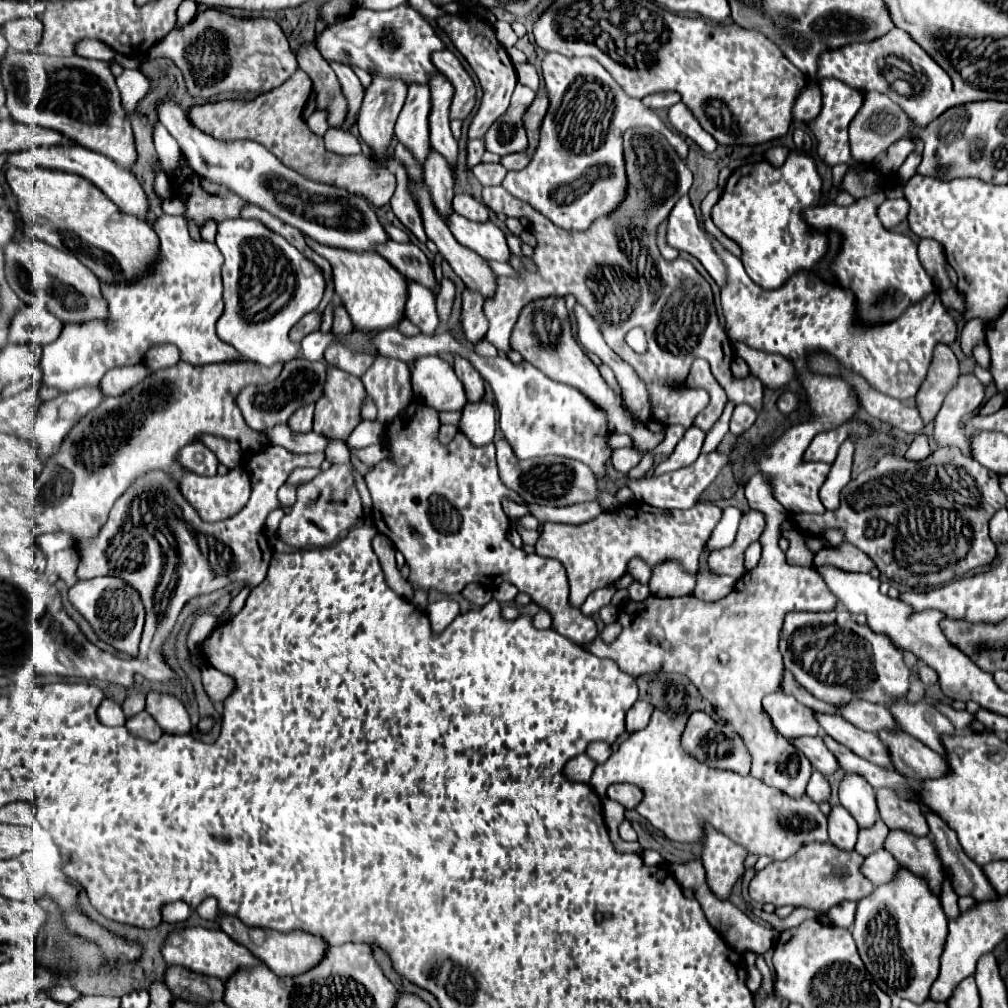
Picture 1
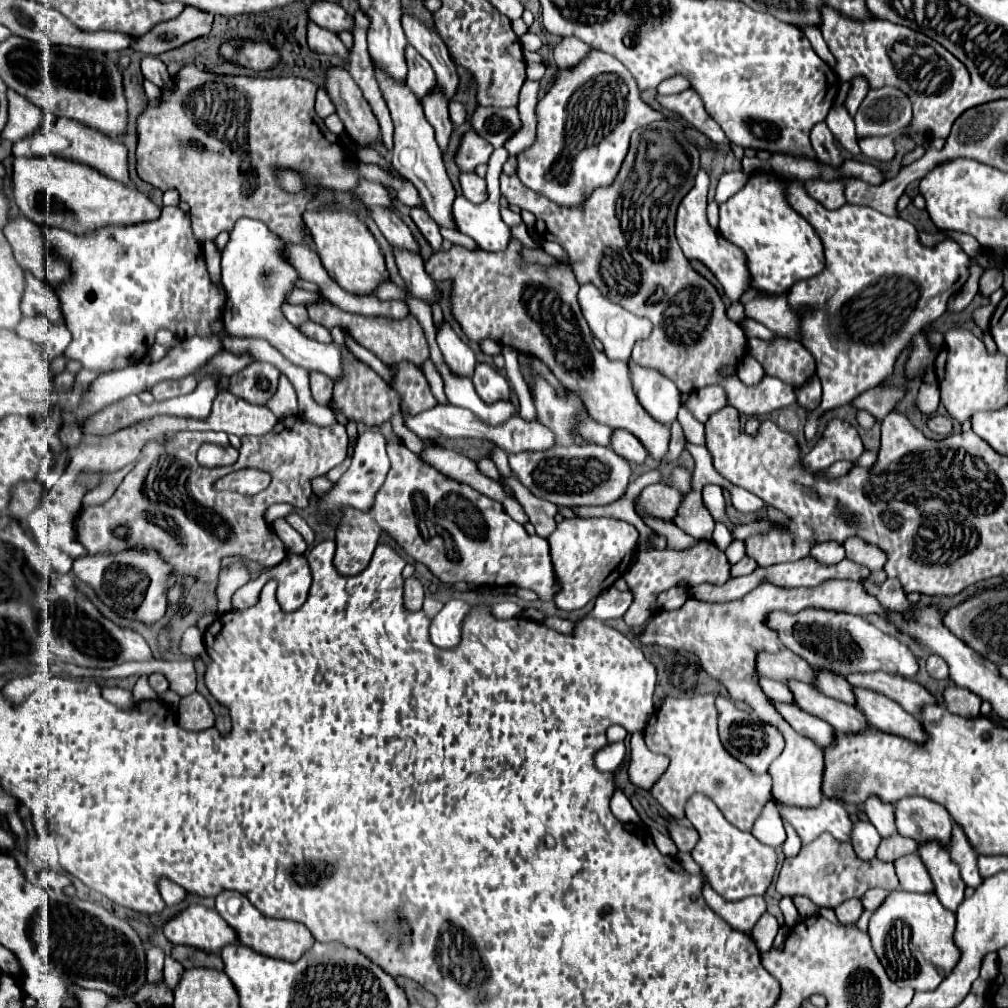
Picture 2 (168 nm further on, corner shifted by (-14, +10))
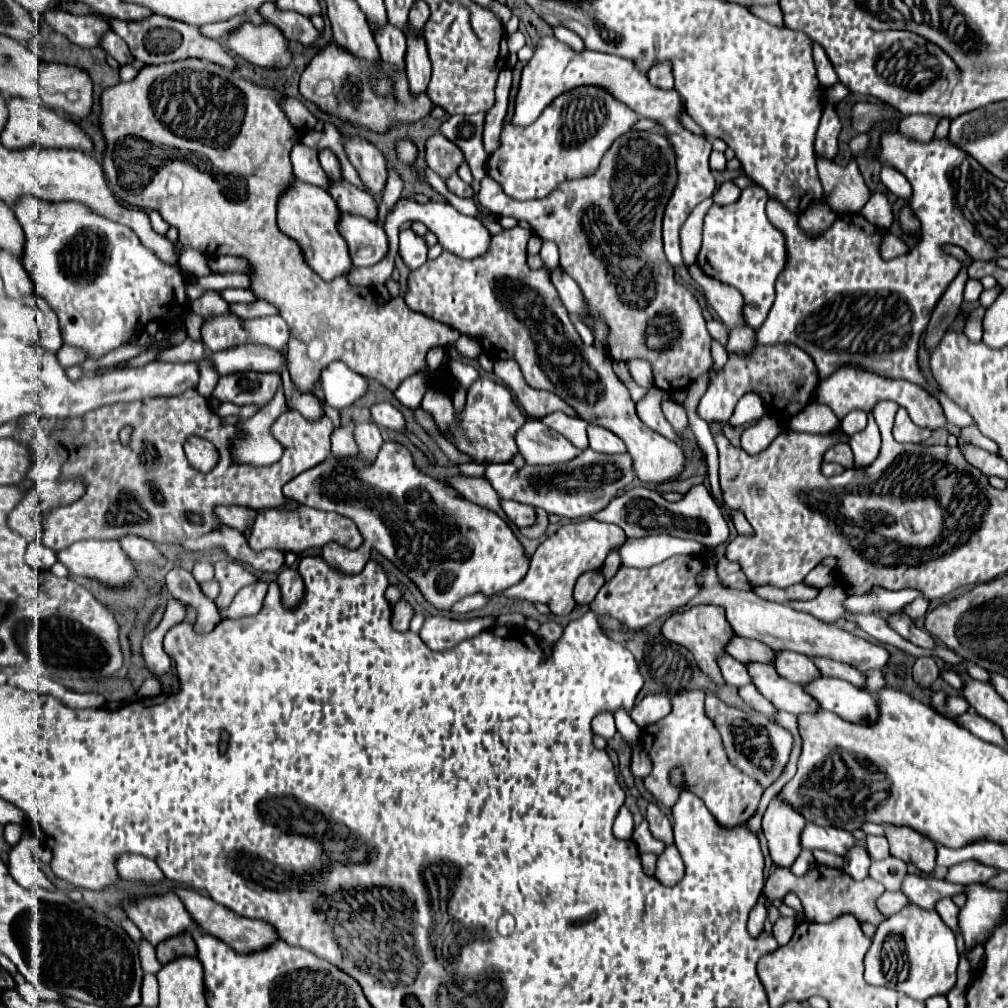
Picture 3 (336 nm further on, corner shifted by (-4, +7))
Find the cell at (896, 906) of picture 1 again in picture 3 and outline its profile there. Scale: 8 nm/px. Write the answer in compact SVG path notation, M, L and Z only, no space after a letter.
M909 904L877 926L873 944L865 956L865 980L873 986L893 988L919 1002L931 996L945 996L957 980L959 952L955 934L935 910Z

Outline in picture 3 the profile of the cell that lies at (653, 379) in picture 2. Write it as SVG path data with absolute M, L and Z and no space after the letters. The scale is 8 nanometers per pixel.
M651 388L649 394L637 404L637 414L639 414L639 418L641 418L641 422L643 422L645 426L649 426L649 428L655 430L657 434L665 436L667 440L681 444L683 438L679 438L679 436L673 432L671 424L665 420L663 412L661 412L661 402L667 400L667 398L669 398L669 394L661 392L659 388Z

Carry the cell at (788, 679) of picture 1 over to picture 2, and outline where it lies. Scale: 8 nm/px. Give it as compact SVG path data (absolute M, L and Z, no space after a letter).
M781 649L779 653L759 653L757 657L757 669L761 675L771 677L781 683L789 681L803 681L807 685L815 685L815 671L807 661L803 661L799 655L791 653L789 649Z

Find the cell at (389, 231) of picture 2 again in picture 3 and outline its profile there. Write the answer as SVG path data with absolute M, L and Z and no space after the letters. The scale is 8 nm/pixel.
M329 180L327 192L333 196L341 212L351 212L365 216L369 220L377 220L377 202L367 192L355 188L353 184L345 180L341 180L341 184L337 184L337 180Z

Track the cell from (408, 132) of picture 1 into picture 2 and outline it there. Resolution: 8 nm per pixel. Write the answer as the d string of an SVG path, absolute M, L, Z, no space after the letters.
M407 45L405 57L409 63L407 87L415 93L419 101L423 101L437 85L435 71L431 69L431 65L427 65L427 61L423 61L423 57L419 57L419 53L415 53L415 49L411 49L411 45Z

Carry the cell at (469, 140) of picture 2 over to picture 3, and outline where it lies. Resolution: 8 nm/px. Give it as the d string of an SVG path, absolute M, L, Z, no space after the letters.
M433 134L425 142L425 160L433 172L447 180L451 174L457 172L459 164L463 162L463 154L445 136Z

